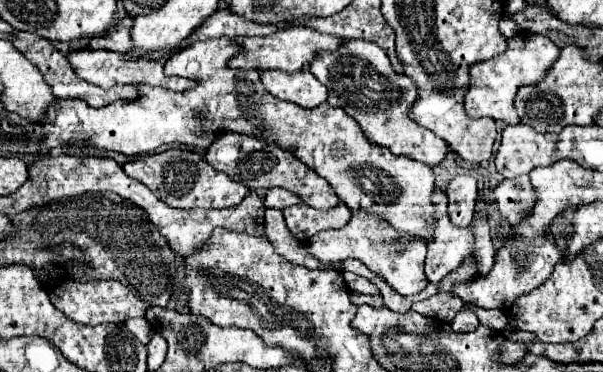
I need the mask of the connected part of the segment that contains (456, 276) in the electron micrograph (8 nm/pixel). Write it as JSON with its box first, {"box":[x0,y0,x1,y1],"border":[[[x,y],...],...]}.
{"box":[440,259,476,291],"border":[[[466,259],[462,263],[462,267],[458,267],[458,271],[452,271],[450,275],[446,275],[442,281],[440,281],[440,291],[450,291],[452,285],[456,283],[466,283],[466,281],[472,281],[476,279],[476,263],[472,259]]]}

